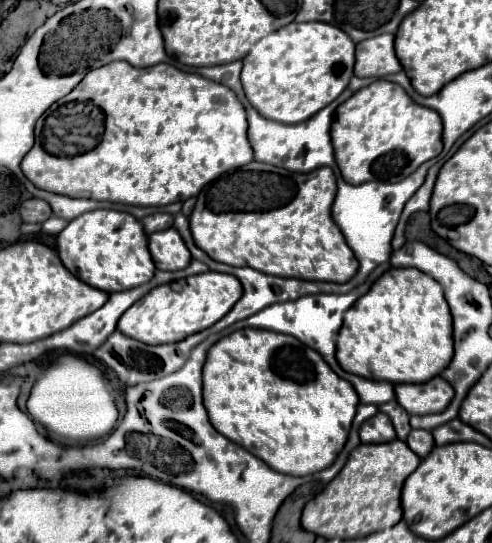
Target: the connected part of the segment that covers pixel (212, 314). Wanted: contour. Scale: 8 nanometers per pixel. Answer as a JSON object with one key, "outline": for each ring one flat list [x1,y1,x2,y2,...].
{"outline":[[199,273,193,277,185,277,173,283,159,285,151,289,139,303,131,305,123,319,119,319,117,329,137,341,147,345,163,345,173,341,183,341,185,337,199,333,213,323,217,323,241,297,241,283,233,275,225,273]]}

